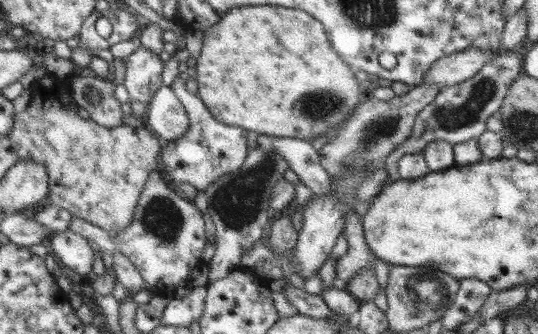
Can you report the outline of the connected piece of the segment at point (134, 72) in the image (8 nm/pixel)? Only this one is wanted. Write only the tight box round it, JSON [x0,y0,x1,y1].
[124,46,164,103]

